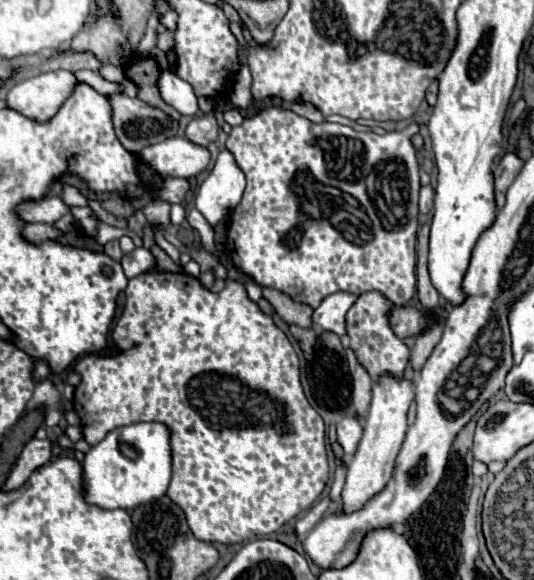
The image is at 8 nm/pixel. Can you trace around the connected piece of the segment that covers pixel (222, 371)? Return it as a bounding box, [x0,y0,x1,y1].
[73,272,329,544]

